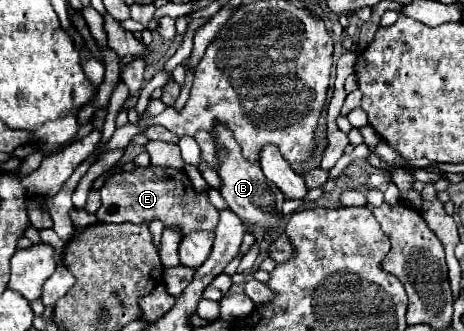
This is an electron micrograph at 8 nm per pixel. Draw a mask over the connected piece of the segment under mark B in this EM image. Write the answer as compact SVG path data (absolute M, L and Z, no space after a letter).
M217 124L213 128L213 140L215 140L215 156L219 160L219 168L217 174L221 178L221 196L227 202L227 206L245 222L245 224L257 224L267 228L267 232L271 232L273 228L277 228L283 222L281 216L281 206L283 206L283 194L277 194L277 186L273 186L273 182L269 182L265 178L265 174L261 174L261 166L255 162L249 162L247 158L243 158L241 146L235 142L233 132L227 126Z

